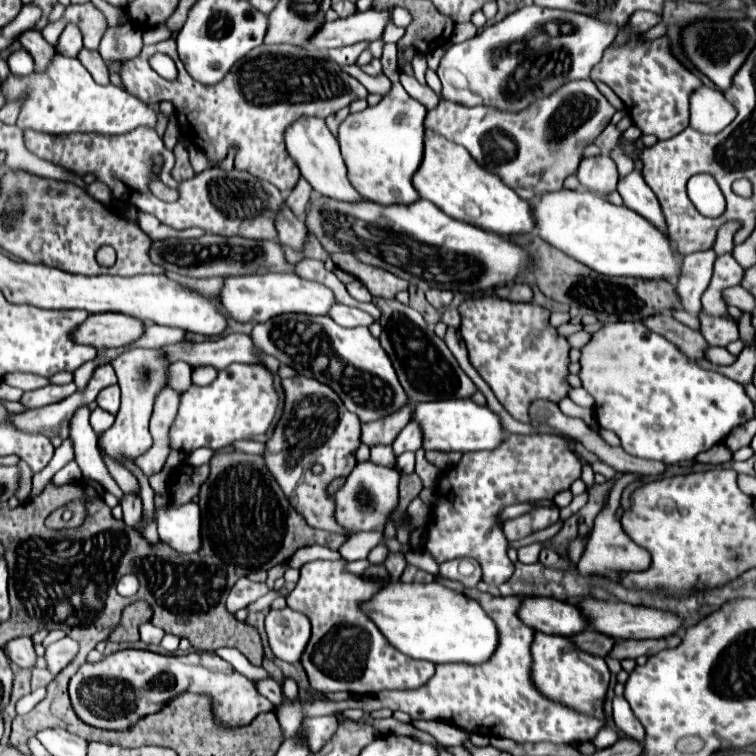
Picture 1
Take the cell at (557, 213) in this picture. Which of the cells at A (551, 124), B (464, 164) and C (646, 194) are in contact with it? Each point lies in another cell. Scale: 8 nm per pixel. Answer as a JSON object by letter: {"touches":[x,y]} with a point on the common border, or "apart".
{"A":{"touches":[546,193]},"B":{"touches":[534,216]},"C":{"touches":[644,217]}}

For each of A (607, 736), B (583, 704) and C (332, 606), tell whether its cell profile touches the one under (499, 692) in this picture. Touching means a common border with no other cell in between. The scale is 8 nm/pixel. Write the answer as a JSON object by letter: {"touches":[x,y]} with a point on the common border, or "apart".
{"A":{"touches":[597,732]},"B":{"touches":[546,695]},"C":{"touches":[398,689]}}

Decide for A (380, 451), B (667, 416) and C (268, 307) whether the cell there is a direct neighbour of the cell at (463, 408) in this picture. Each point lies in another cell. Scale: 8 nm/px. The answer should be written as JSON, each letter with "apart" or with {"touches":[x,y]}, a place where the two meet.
{"A":"apart","B":"apart","C":"apart"}

